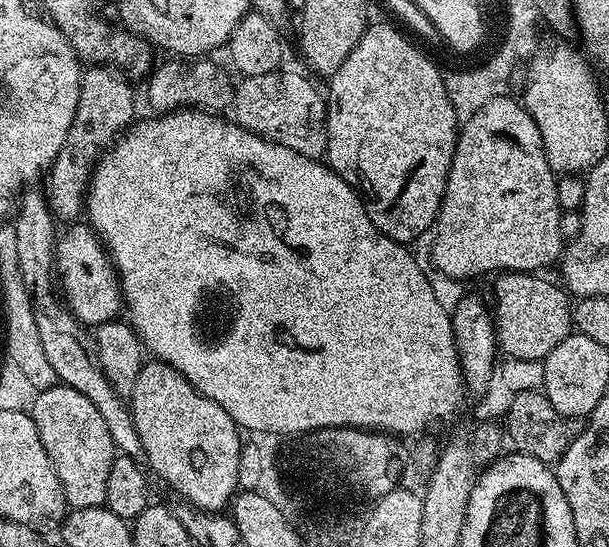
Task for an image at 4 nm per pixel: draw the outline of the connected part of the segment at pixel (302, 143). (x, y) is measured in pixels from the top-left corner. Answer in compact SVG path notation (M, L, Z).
M286 71L242 76L234 89L232 119L244 130L274 144L288 146L288 150L296 150L296 154L325 157L327 97L318 93L313 84L315 81L309 75Z

